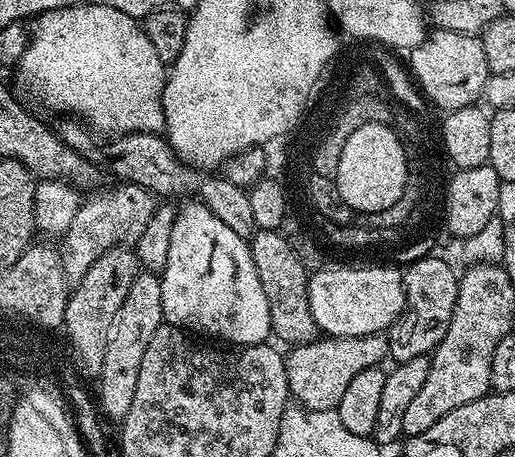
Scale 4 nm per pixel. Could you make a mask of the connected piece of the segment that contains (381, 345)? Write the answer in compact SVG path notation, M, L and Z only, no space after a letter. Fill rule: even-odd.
M383 333L373 335L357 335L356 337L328 337L318 339L304 345L296 345L286 354L287 382L291 388L290 396L295 397L300 406L313 411L326 409L338 410L341 395L345 395L354 377L360 371L376 368L382 357L388 356L387 338Z

